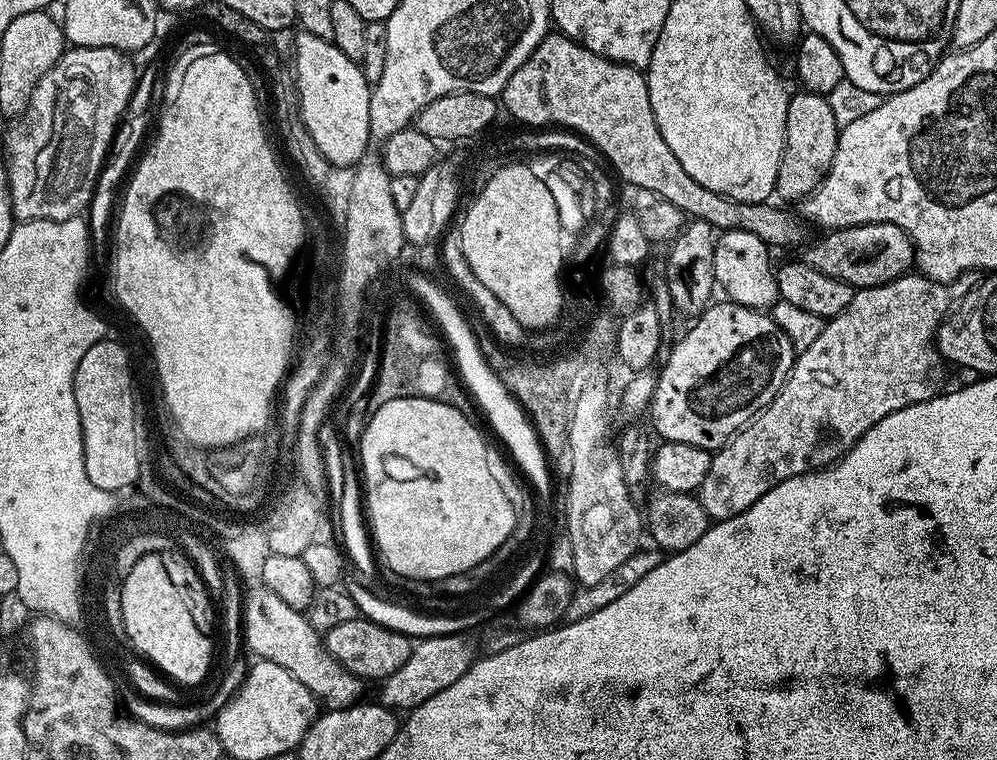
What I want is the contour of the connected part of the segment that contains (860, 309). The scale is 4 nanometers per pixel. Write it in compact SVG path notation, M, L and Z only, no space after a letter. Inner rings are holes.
M967 272L956 280L953 280L950 284L943 284L942 282L934 282L928 276L909 274L900 276L896 280L886 282L882 286L862 288L853 291L850 306L846 306L844 312L839 312L837 316L831 317L831 319L825 323L822 334L818 334L818 339L810 346L806 346L806 350L802 350L798 353L796 361L793 362L790 374L786 378L786 382L782 386L780 393L778 393L776 397L753 418L753 420L748 421L739 432L735 432L721 448L717 448L712 452L710 470L706 470L706 478L702 478L702 486L698 490L700 505L706 510L706 514L709 518L713 521L734 518L734 514L742 514L742 510L754 506L754 502L758 502L758 498L762 498L762 494L766 494L766 490L778 486L778 482L782 482L786 478L801 476L807 472L823 470L835 464L837 460L842 459L850 449L856 445L858 438L862 438L862 434L866 434L866 430L870 430L870 426L882 422L882 418L886 418L886 414L894 414L894 410L902 410L911 404L926 402L931 396L937 395L942 388L940 379L944 376L946 364L936 348L936 332L940 328L940 323L946 319L954 305L959 302L968 291L976 287L981 279L981 273Z

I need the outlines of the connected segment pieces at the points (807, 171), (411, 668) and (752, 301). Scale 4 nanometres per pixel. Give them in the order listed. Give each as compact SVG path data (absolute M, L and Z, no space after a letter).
M799 91L789 97L787 128L782 160L778 166L775 195L784 200L803 201L827 176L837 149L839 129L825 95Z
M464 634L423 637L413 647L404 665L398 666L398 670L394 670L394 674L390 674L379 685L379 703L393 710L411 710L448 686L454 686L454 682L458 682L458 678L462 678L462 674L466 674L466 670L470 670L474 663L472 644L466 637Z
M746 230L721 231L714 246L714 278L719 291L725 292L727 299L734 304L747 308L771 309L780 299L776 268L768 257L769 245L758 238L758 234L750 234Z

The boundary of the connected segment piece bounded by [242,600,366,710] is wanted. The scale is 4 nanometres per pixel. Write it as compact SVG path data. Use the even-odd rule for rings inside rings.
M255 601L255 610L243 611L242 640L247 651L249 648L253 657L278 662L278 666L290 670L290 674L294 674L294 678L298 678L298 682L302 682L302 686L306 686L306 690L310 690L310 694L314 694L316 701L325 709L349 708L357 703L363 697L360 695L366 688L365 681L342 667L328 653L321 633L304 612L296 612L294 606L275 606L273 601L268 601Z

